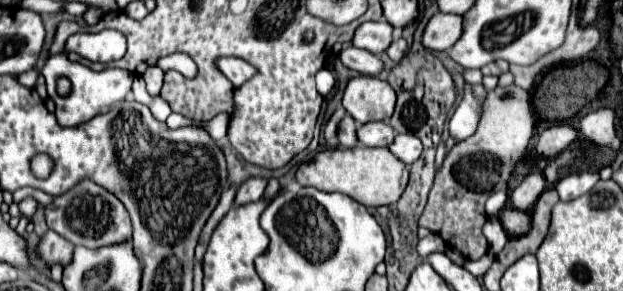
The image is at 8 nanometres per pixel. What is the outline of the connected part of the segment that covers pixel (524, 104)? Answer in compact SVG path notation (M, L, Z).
M494 88L488 92L476 132L452 146L442 166L436 170L428 204L418 220L418 226L438 234L446 246L456 248L466 260L480 260L488 252L480 228L486 220L484 202L490 192L506 190L514 164L524 156L534 134L536 116L530 106L532 94L522 88Z

